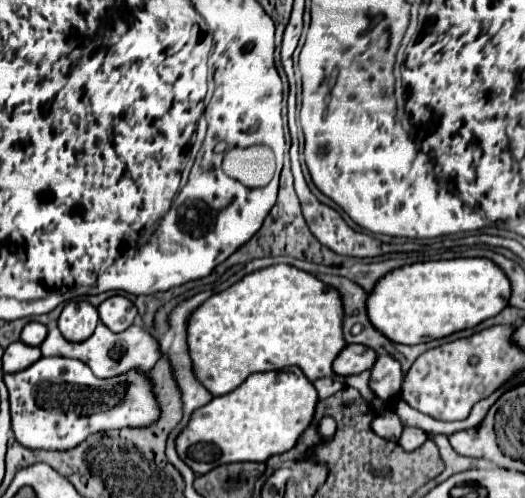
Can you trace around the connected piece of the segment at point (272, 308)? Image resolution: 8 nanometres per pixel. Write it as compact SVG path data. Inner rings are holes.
M275 264L247 274L231 288L211 296L187 318L187 348L193 362L193 374L201 386L213 396L235 390L249 374L281 370L287 366L299 366L303 374L313 382L323 376L341 380L333 374L331 364L345 348L341 334L341 298L335 288L321 284L313 274L297 270L289 264Z

